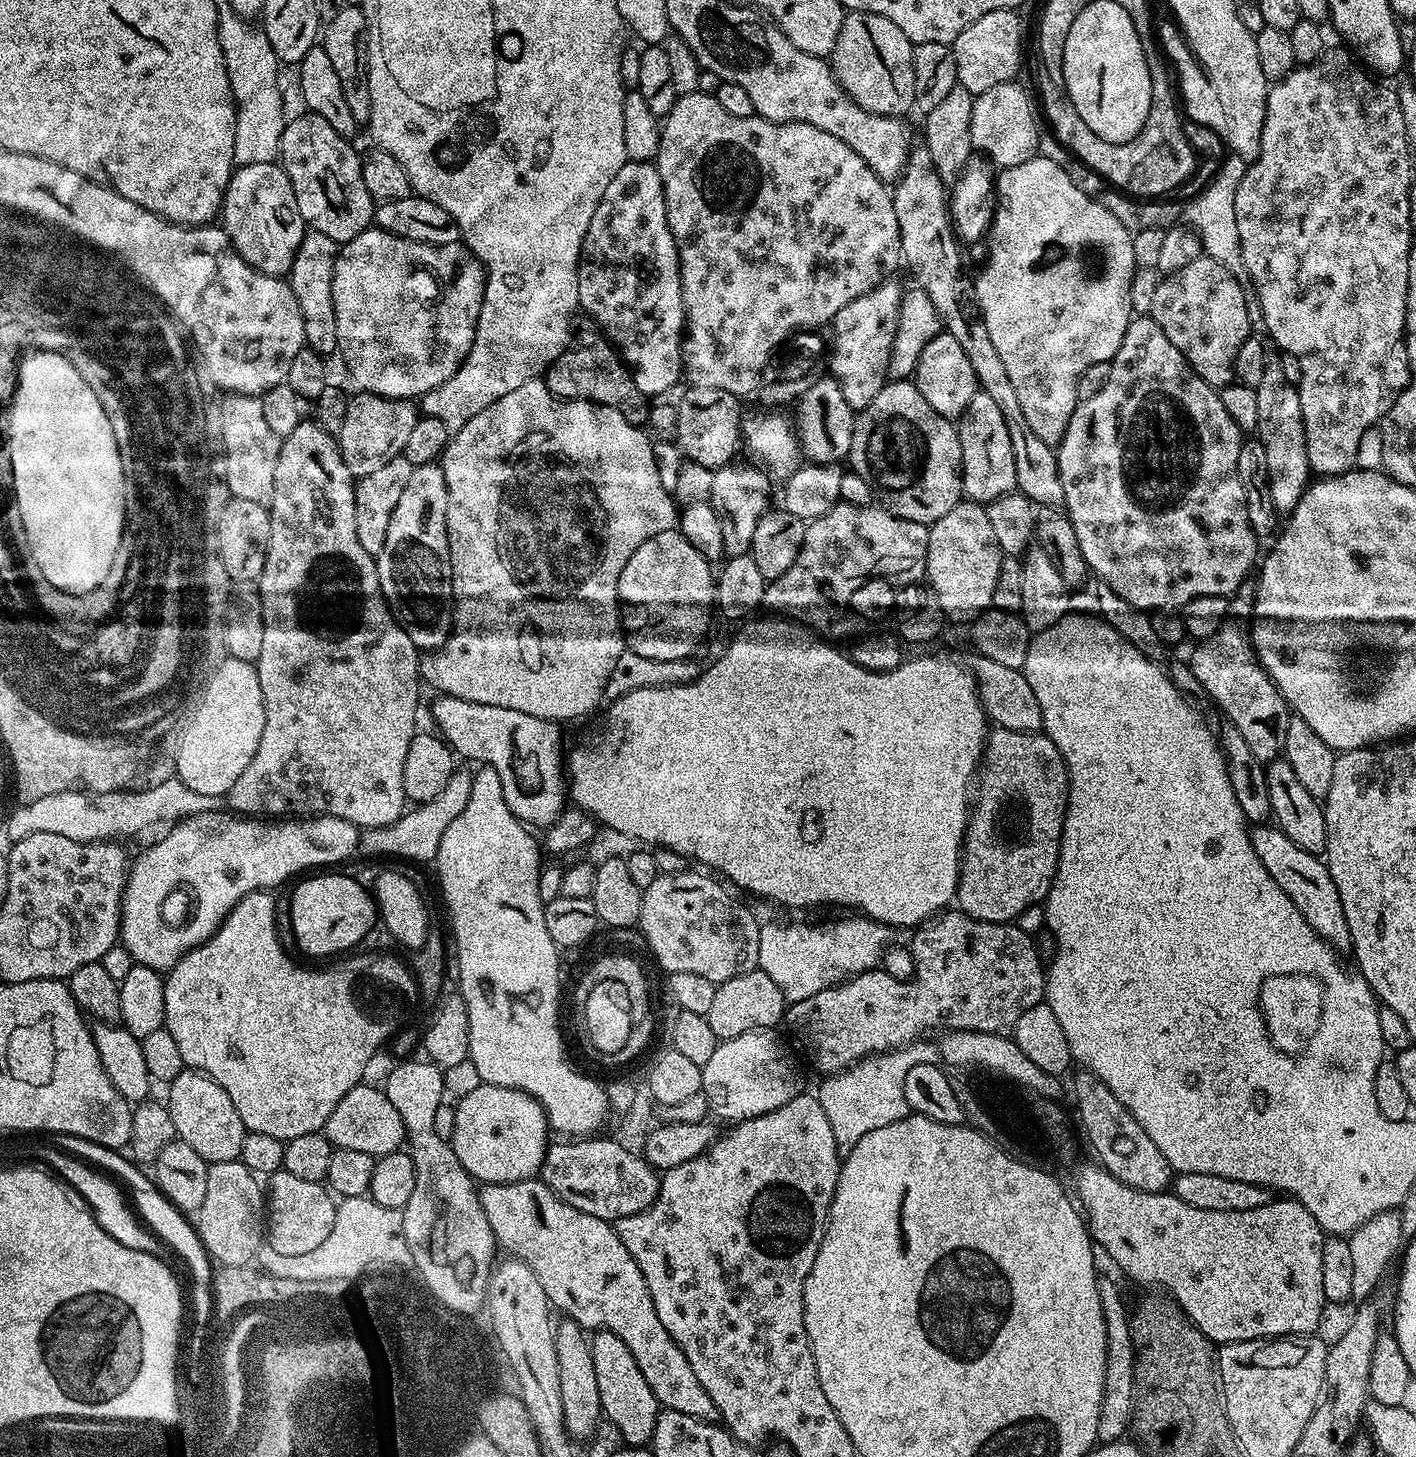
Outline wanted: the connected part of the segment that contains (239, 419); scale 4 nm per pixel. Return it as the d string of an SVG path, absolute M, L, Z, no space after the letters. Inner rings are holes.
M228 394L220 404L218 421L222 424L225 443L226 486L229 497L246 498L265 506L274 498L274 470L278 467L278 454L282 439L266 422L262 414L259 396L237 396Z

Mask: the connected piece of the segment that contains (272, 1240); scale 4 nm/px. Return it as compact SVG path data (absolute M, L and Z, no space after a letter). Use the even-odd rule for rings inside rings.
M278 1171L266 1184L266 1242L278 1250L278 1254L306 1254L314 1250L330 1234L330 1226L334 1226L334 1214L337 1201L333 1193L323 1183L305 1182L303 1178L294 1178L294 1174Z

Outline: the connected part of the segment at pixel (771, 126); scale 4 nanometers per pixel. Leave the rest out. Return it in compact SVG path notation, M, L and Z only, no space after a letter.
M697 90L685 96L677 96L670 114L663 117L660 130L660 145L658 146L658 154L654 163L658 174L662 178L662 190L666 198L666 218L668 219L668 225L676 243L676 249L680 255L680 277L682 278L682 298L684 299L684 371L682 376L685 381L689 380L687 383L691 387L715 386L718 390L730 390L730 394L747 398L751 394L752 388L754 392L754 390L761 387L762 379L760 380L760 371L763 368L767 369L769 367L776 349L792 333L801 330L816 330L821 327L819 324L831 325L835 321L838 310L842 310L842 306L854 302L854 298L867 296L870 290L874 290L878 285L884 283L886 277L895 270L896 264L898 268L898 265L901 263L898 214L894 214L894 202L892 201L892 192L889 185L885 181L880 180L878 174L874 174L874 170L870 170L870 166L866 166L866 162L862 162L862 158L858 158L858 154L854 154L854 150L850 150L850 146L846 146L846 142L842 142L842 138L834 138L834 134L826 134L826 130L818 130L818 126L810 126L806 122L775 124L769 120L763 120L763 118L757 115L747 116L746 118L734 118L734 114L726 114L726 110L722 110L722 106L717 102L715 96Z

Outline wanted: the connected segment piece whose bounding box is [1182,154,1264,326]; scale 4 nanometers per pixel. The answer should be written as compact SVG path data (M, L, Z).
M1225 155L1219 170L1212 175L1211 180L1203 185L1204 189L1188 205L1186 203L1183 205L1182 216L1187 227L1192 229L1200 240L1203 255L1214 258L1214 262L1222 262L1222 266L1226 266L1226 270L1230 270L1230 274L1234 274L1234 278L1238 278L1238 286L1242 286L1242 290L1246 294L1246 314L1252 325L1260 326L1264 322L1262 306L1256 297L1254 282L1242 262L1238 222L1234 222L1234 197L1238 195L1238 186L1242 183L1248 165L1249 161L1243 160L1240 156Z

